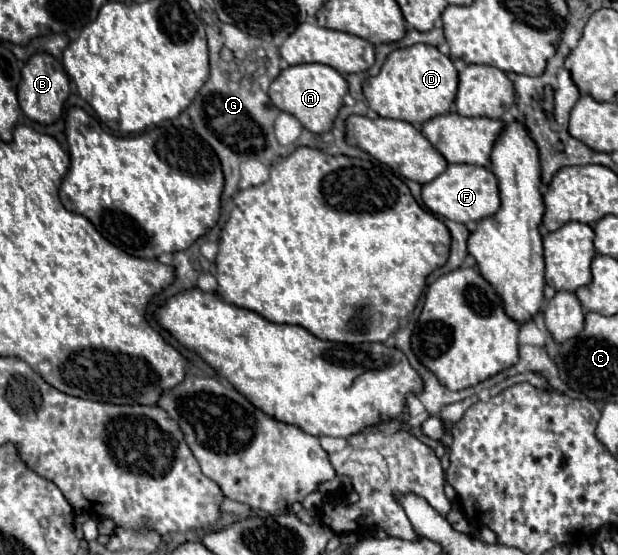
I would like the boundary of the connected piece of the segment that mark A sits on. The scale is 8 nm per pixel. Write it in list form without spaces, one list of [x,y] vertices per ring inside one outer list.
[[[298,64],[288,66],[280,72],[280,76],[270,86],[270,100],[276,108],[282,112],[288,112],[300,120],[300,124],[314,132],[330,132],[334,126],[334,118],[338,116],[338,110],[344,104],[344,94],[348,92],[348,84],[344,76],[326,64]]]

